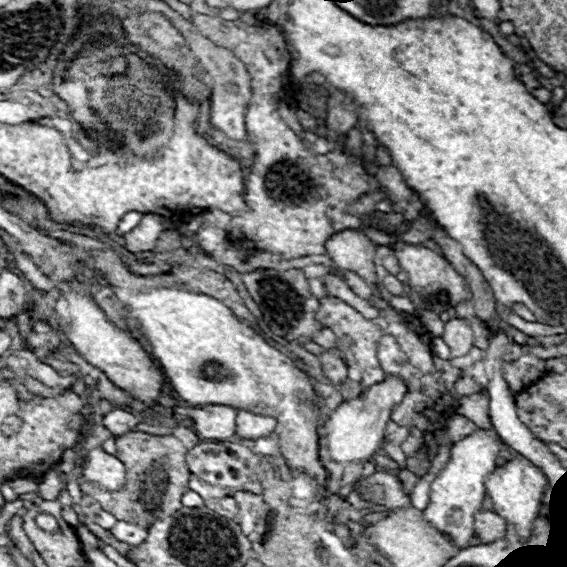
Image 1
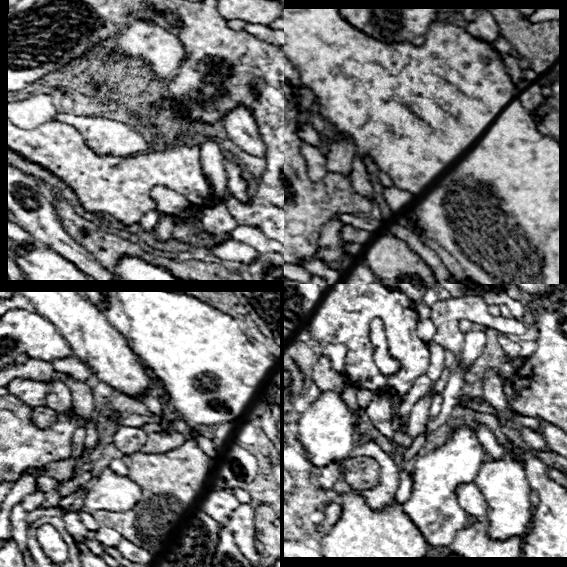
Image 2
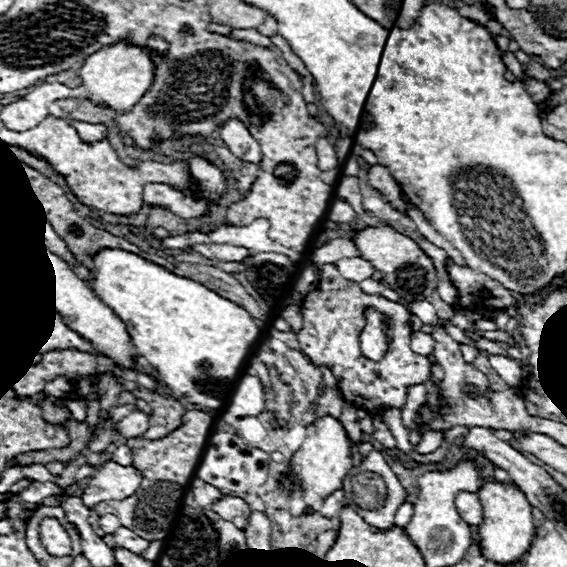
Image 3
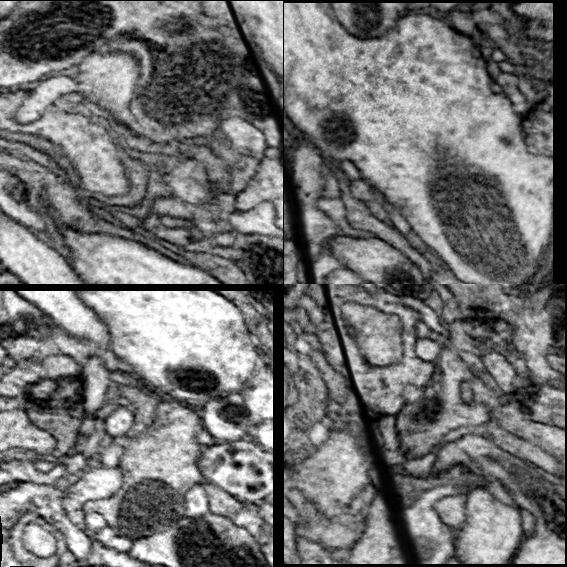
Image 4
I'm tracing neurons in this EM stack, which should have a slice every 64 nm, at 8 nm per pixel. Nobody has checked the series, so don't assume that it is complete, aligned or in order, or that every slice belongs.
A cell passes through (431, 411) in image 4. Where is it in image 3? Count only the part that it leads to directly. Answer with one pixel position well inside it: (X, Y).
(507, 411)

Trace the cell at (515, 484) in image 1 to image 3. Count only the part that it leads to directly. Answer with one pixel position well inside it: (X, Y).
(507, 530)

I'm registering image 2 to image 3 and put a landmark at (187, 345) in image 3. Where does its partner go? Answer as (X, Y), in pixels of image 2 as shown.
(182, 357)

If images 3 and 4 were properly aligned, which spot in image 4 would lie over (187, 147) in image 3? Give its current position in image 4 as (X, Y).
(189, 138)

